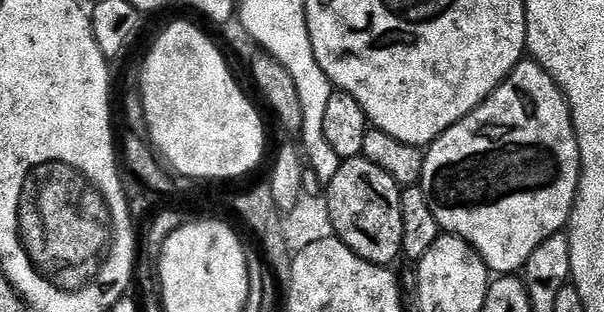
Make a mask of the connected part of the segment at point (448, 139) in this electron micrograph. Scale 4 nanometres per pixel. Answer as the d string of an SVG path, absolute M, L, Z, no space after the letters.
M523 61L519 63L509 79L498 86L493 95L483 101L481 107L477 107L472 114L463 117L455 127L448 128L435 143L430 144L425 156L425 178L428 183L430 179L430 185L428 184L429 209L438 222L439 228L445 234L458 235L464 241L472 244L491 272L497 273L499 276L513 276L515 273L521 272L536 253L537 247L544 240L561 232L569 224L570 214L574 208L574 199L578 195L578 182L582 176L582 162L580 161L578 138L574 132L574 118L570 116L570 104L566 102L566 97L558 84L536 62Z

